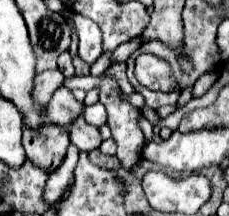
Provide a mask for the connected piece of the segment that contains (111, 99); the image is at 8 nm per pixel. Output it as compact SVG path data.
M76 76L66 80L64 84L66 88L82 88L82 90L90 90L94 86L100 88L100 102L106 106L108 110L108 124L112 130L112 136L118 144L118 152L116 156L120 158L122 166L126 170L132 170L136 166L136 162L142 156L142 148L144 148L144 134L138 126L138 118L140 112L138 108L134 108L132 104L124 102L118 96L118 84L114 78L110 76L100 76L100 78L90 78L90 76Z

